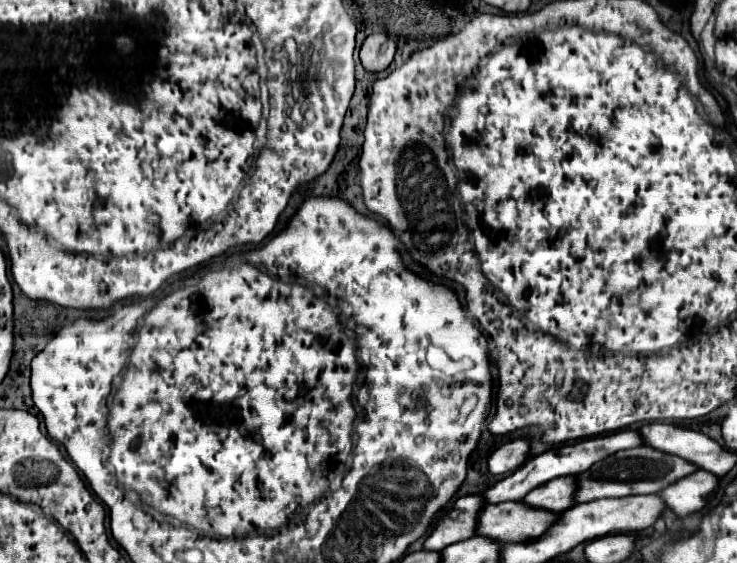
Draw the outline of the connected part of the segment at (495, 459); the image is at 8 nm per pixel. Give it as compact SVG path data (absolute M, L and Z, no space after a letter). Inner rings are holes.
M520 437L516 441L502 445L498 451L494 451L492 457L488 459L488 469L494 475L512 473L520 465L524 465L528 457L530 457L530 439Z

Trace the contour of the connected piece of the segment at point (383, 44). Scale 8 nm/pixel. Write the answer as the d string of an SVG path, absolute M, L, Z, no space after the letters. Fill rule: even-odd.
M374 33L370 37L366 37L362 49L360 49L360 61L364 65L366 71L384 71L396 53L396 43L392 39L388 39L388 35L384 33Z

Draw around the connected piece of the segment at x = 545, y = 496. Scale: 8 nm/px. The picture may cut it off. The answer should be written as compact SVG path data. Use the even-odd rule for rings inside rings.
M568 475L568 477L558 477L558 479L552 479L550 483L546 485L540 485L536 489L532 489L522 501L528 503L528 505L534 505L534 507L542 507L542 509L548 509L548 511L554 511L554 513L562 513L566 509L570 509L574 503L574 475Z

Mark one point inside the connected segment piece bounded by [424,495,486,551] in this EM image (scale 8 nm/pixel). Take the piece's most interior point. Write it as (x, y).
(458, 525)

